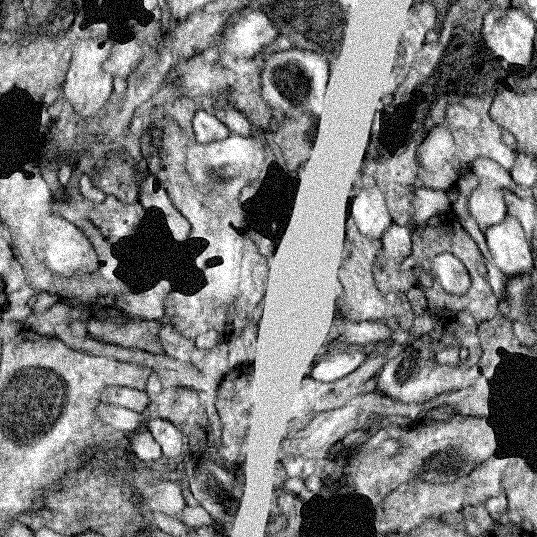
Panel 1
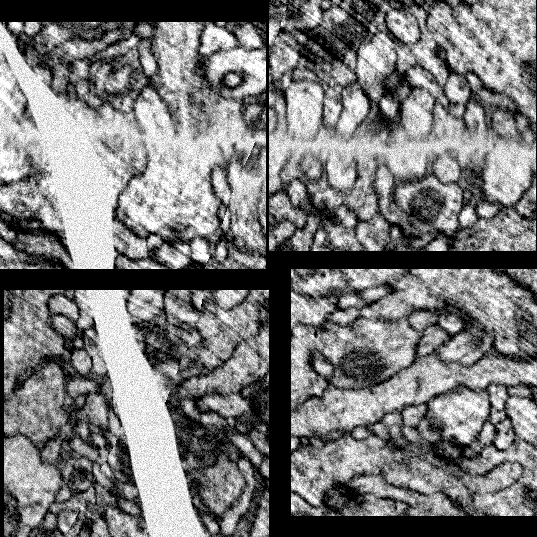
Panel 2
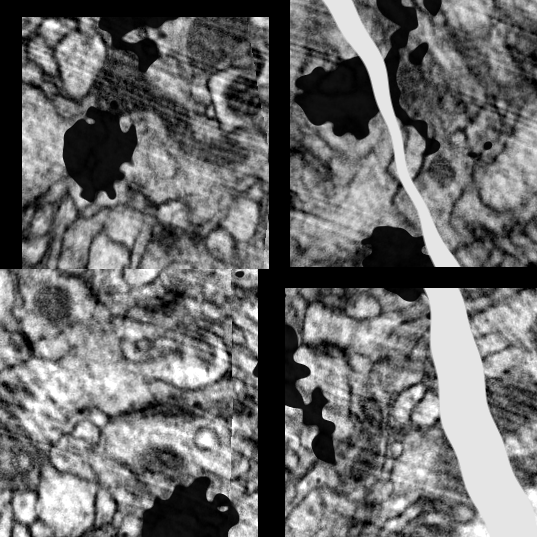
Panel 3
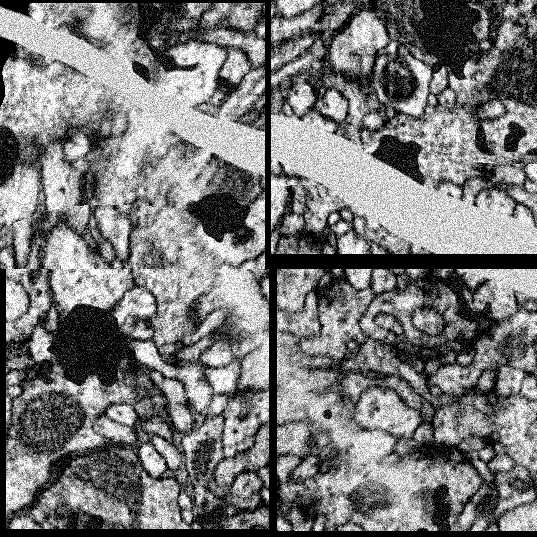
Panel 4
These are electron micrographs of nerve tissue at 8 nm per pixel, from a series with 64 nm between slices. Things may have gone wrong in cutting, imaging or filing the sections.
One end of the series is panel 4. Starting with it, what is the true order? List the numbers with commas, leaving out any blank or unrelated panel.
4, 3, 1, 2

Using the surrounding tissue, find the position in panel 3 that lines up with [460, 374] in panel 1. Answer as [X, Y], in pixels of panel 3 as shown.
[145, 366]

